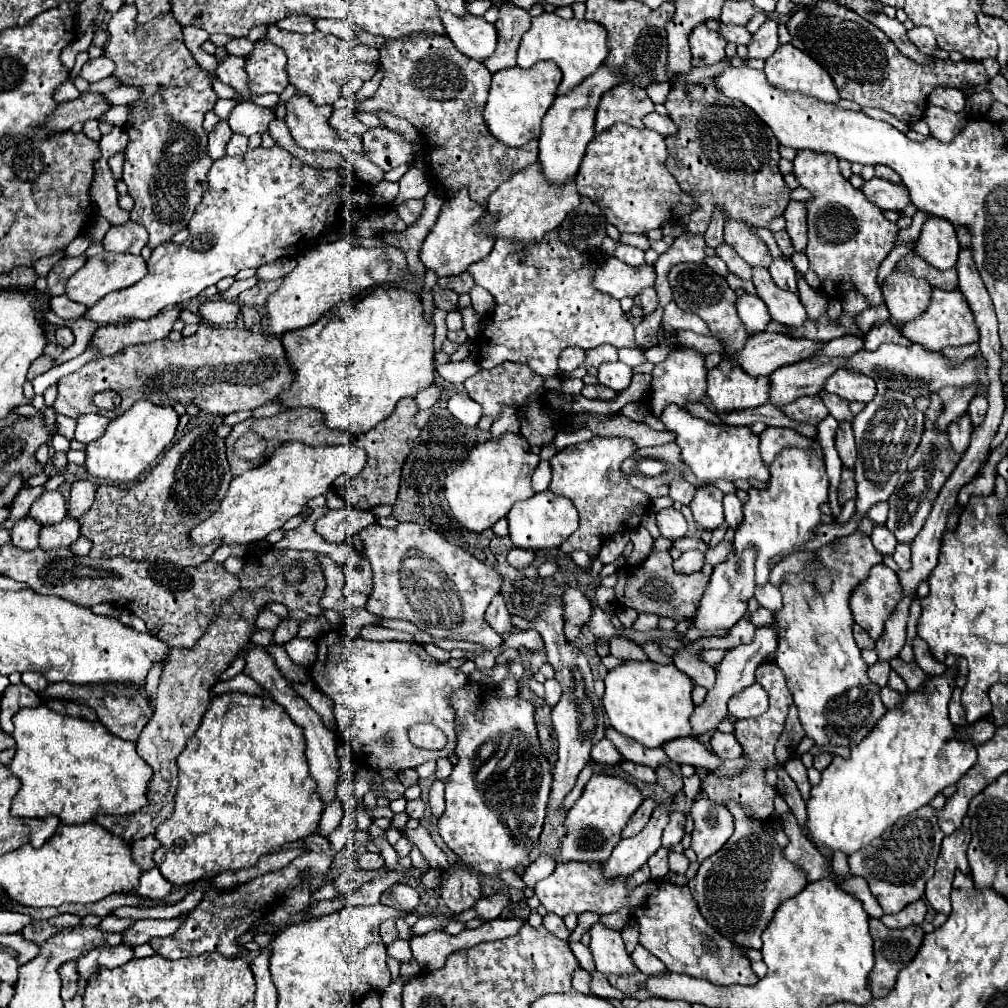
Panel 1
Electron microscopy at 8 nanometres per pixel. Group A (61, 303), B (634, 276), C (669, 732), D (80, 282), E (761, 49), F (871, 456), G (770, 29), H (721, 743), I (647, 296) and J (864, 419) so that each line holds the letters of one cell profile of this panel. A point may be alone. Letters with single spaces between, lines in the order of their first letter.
A
B
C
D
E G
F J
H
I

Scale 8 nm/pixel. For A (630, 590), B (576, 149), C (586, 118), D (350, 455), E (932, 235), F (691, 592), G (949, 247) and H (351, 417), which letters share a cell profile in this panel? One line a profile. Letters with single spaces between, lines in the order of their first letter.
A F
B C
D
E G
H

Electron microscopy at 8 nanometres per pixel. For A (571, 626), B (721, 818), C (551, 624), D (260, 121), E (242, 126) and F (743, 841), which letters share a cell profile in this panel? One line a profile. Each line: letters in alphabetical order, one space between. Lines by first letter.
A
B
C
D E
F

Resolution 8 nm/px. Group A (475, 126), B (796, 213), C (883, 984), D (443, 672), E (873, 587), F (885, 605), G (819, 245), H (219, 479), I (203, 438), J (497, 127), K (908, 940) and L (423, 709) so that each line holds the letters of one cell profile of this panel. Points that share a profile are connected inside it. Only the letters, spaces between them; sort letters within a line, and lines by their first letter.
A
B
C K
D L
E F
G
H I
J

